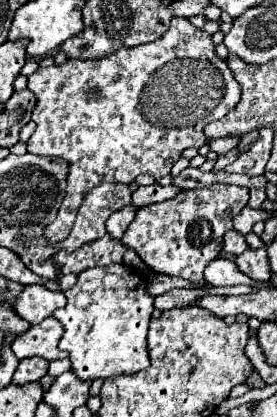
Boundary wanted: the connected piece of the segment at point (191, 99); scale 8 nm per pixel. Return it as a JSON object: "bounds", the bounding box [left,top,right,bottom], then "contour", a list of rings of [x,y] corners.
{"bounds":[27,18,241,244],"contour":[[[171,18],[169,30],[155,42],[121,48],[95,60],[69,58],[61,66],[53,64],[49,68],[39,68],[27,80],[27,88],[37,96],[37,106],[33,110],[37,130],[29,138],[27,150],[39,156],[59,156],[69,164],[67,188],[59,214],[43,230],[43,238],[49,244],[57,244],[69,236],[85,190],[103,182],[131,184],[143,172],[153,178],[167,176],[183,150],[207,144],[203,126],[223,118],[241,98],[241,88],[229,72],[227,62],[215,54],[211,36],[195,28],[187,18]]]}

